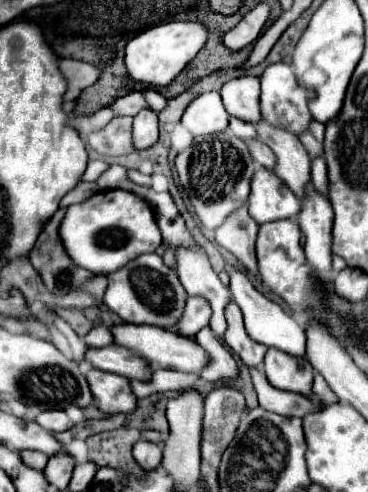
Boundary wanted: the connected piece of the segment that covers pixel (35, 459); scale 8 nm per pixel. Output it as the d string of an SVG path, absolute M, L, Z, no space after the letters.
M22 450L20 458L26 466L34 468L34 470L44 470L46 468L46 454L38 454L38 452L30 452L30 450Z

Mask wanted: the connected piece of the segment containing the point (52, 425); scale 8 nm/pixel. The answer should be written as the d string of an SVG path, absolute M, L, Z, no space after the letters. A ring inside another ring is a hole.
M50 410L50 412L40 412L38 416L36 416L36 422L42 426L42 428L46 428L46 430L50 430L50 432L64 432L64 430L68 430L68 428L72 428L72 422L70 422L70 418L60 410Z

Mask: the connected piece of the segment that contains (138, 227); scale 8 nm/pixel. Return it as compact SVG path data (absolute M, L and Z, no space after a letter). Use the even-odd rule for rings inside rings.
M126 190L96 192L86 202L70 206L66 218L62 220L60 236L66 250L70 250L70 258L74 258L78 266L98 274L118 270L118 266L124 266L138 254L154 252L162 242L162 232L158 230L150 206Z

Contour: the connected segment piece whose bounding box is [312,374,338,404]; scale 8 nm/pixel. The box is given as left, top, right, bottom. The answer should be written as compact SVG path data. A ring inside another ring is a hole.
M316 374L316 376L314 376L312 390L314 390L314 394L316 394L324 404L334 404L334 402L338 402L336 394L330 390L330 386L326 384L326 380L324 380L320 374Z

